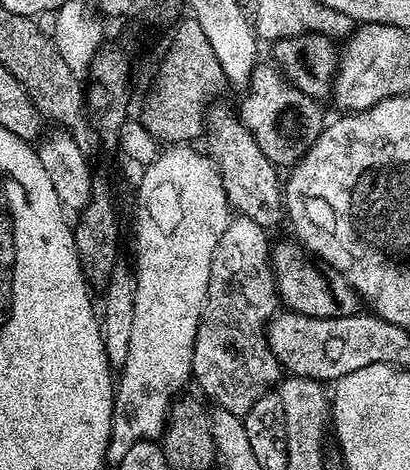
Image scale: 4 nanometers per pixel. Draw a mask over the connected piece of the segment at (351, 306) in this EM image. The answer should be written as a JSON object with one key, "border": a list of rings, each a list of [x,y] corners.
{"border":[[[291,242],[272,247],[272,272],[276,275],[279,302],[287,310],[297,311],[306,317],[333,319],[357,314],[362,300],[350,280],[338,273],[338,269],[317,261],[299,242]]]}

